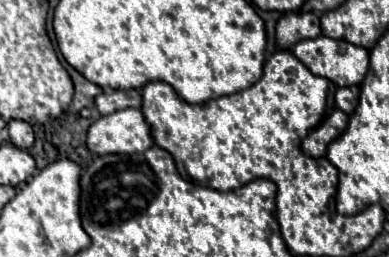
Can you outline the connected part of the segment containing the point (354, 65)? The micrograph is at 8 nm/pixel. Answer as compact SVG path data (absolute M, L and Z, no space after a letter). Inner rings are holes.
M320 35L316 39L304 39L298 45L294 45L294 55L318 77L326 77L338 87L348 87L348 85L360 85L364 81L364 75L370 69L370 53L364 47L352 45L344 39L330 39L326 35Z

